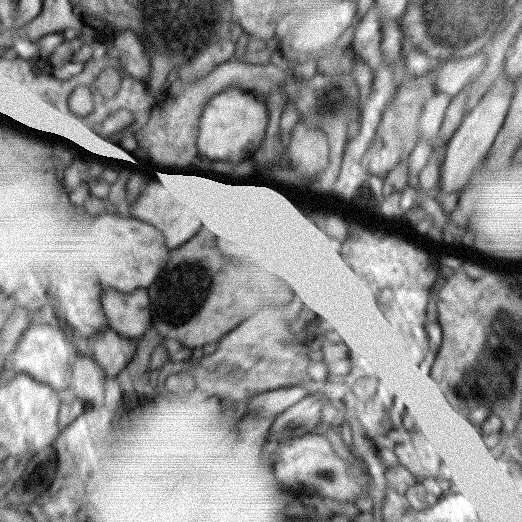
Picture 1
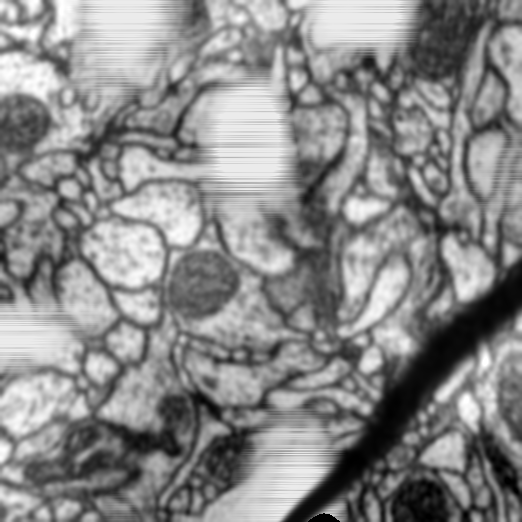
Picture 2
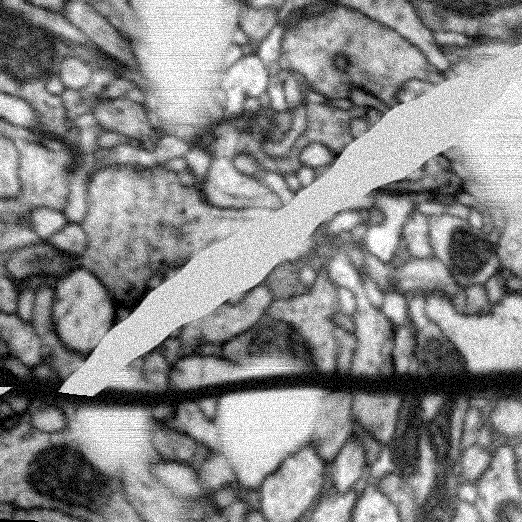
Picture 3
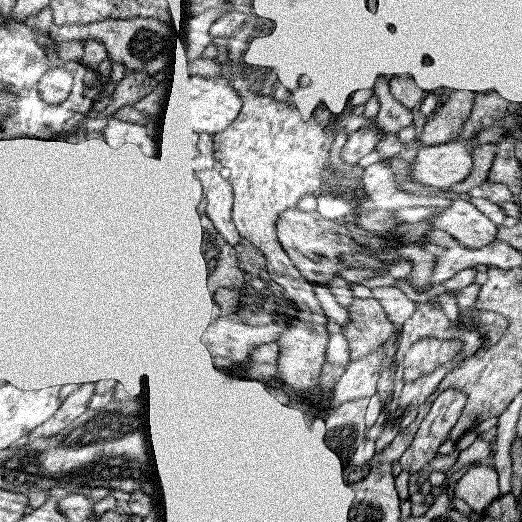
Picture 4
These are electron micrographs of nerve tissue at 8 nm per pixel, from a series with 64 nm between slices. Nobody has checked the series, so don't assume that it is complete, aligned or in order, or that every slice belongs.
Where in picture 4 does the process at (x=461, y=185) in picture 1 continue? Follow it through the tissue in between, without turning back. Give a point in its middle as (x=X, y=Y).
(x=447, y=161)

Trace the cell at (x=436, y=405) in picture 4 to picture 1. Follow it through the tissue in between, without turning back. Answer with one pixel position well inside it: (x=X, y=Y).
(x=421, y=458)

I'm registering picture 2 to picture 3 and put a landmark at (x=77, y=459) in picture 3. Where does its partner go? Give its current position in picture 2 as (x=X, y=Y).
(x=34, y=127)

